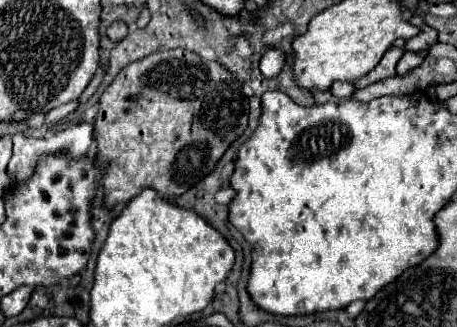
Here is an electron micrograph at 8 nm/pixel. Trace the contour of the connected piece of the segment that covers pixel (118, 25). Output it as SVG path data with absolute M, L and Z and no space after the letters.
M115 21L115 23L107 29L107 35L109 35L113 41L121 41L121 39L125 39L125 33L129 33L125 21Z

